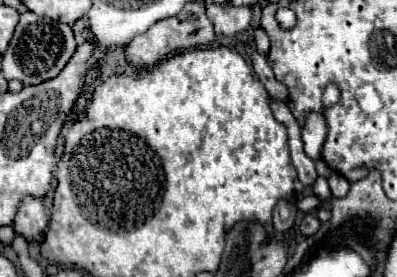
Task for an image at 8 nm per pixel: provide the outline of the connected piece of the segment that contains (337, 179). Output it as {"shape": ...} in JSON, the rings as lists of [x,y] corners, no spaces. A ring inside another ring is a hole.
{"shape":[[[331,172],[331,176],[327,180],[329,180],[329,188],[331,188],[331,198],[343,198],[349,192],[351,184],[341,174]]]}

